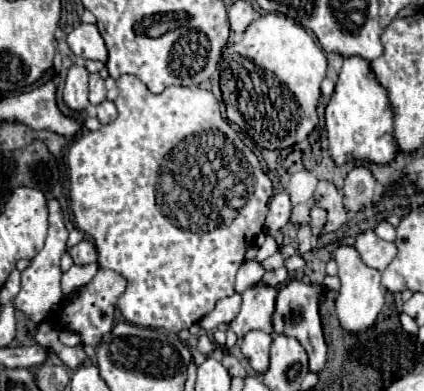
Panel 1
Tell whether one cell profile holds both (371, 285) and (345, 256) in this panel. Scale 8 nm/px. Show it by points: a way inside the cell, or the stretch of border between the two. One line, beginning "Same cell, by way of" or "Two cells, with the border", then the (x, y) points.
Same cell, by way of (354, 271)

